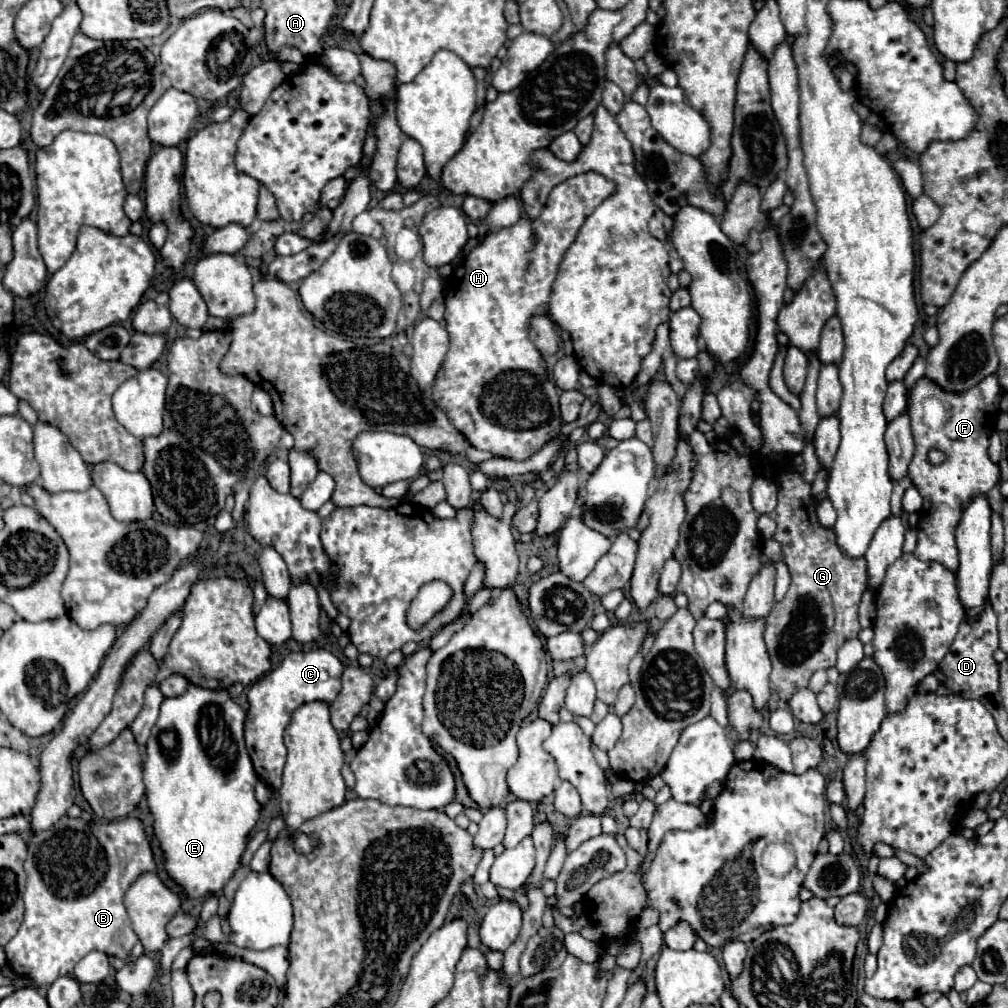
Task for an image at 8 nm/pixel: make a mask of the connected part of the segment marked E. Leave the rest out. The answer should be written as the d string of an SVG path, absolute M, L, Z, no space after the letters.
M190 683L184 695L164 699L160 717L146 745L144 783L148 807L154 815L154 833L164 851L168 875L186 889L188 897L208 897L228 883L240 865L248 833L260 817L260 803L254 797L258 777L246 753L242 735L244 719L246 711L232 701L226 689L212 691Z

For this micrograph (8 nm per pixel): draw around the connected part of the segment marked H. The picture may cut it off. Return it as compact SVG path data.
M594 171L562 181L552 189L542 215L536 221L522 217L512 227L488 233L446 279L444 319L448 323L446 331L450 337L450 349L436 375L432 397L446 409L452 425L476 449L486 449L514 461L524 461L540 451L548 439L558 435L562 427L558 391L548 379L546 363L540 351L528 337L530 319L536 315L548 315L552 283L558 275L564 253L574 243L588 215L614 191L616 183Z

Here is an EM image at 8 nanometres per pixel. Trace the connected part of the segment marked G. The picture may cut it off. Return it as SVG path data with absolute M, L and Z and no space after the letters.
M788 469L778 475L776 483L778 483L778 505L770 513L770 517L778 523L774 539L782 547L782 561L788 565L792 583L784 595L784 599L774 603L772 613L766 619L764 643L768 649L770 663L772 663L772 673L770 673L772 687L776 689L776 693L782 701L790 701L798 689L808 685L814 671L834 667L836 651L844 645L844 641L856 639L856 635L860 633L858 603L860 603L862 593L866 591L866 561L862 557L860 559L844 557L840 547L836 545L834 531L826 529L818 523L818 519L816 519L816 503L818 501L812 495L812 485L804 481L802 471Z

